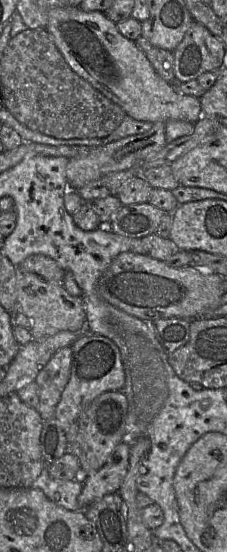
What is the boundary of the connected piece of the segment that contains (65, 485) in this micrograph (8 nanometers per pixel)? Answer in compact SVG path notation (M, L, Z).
M44 468L31 488L42 490L49 500L69 511L84 511L85 508L79 504L78 497L87 476L88 474L81 473L73 480L59 480L50 477Z

